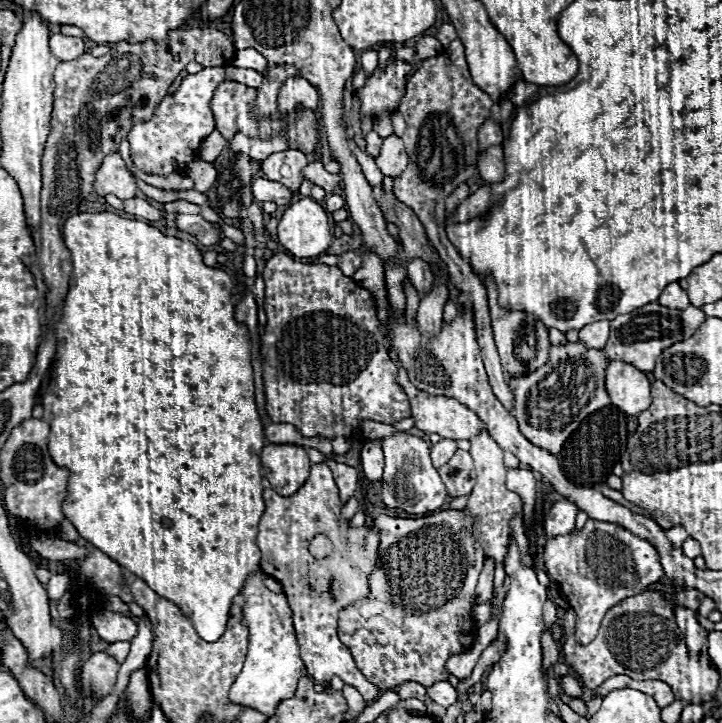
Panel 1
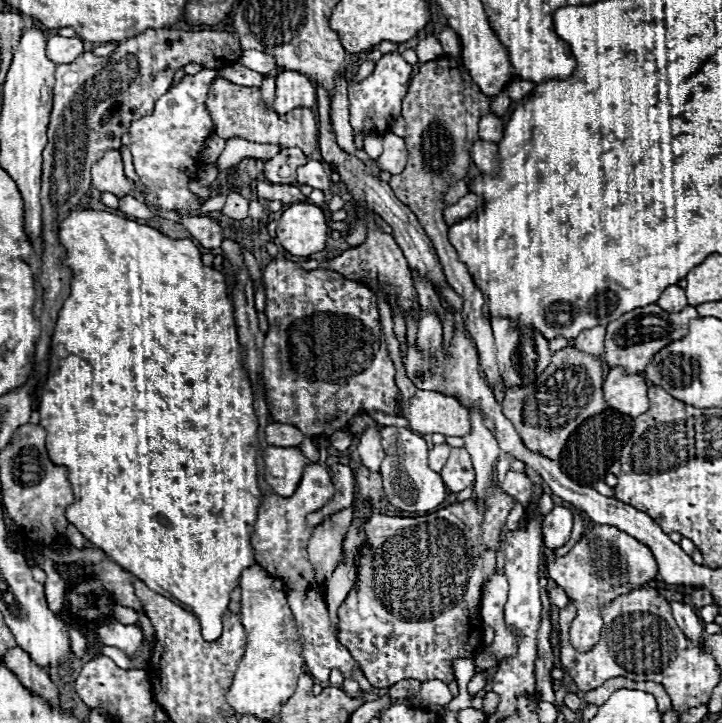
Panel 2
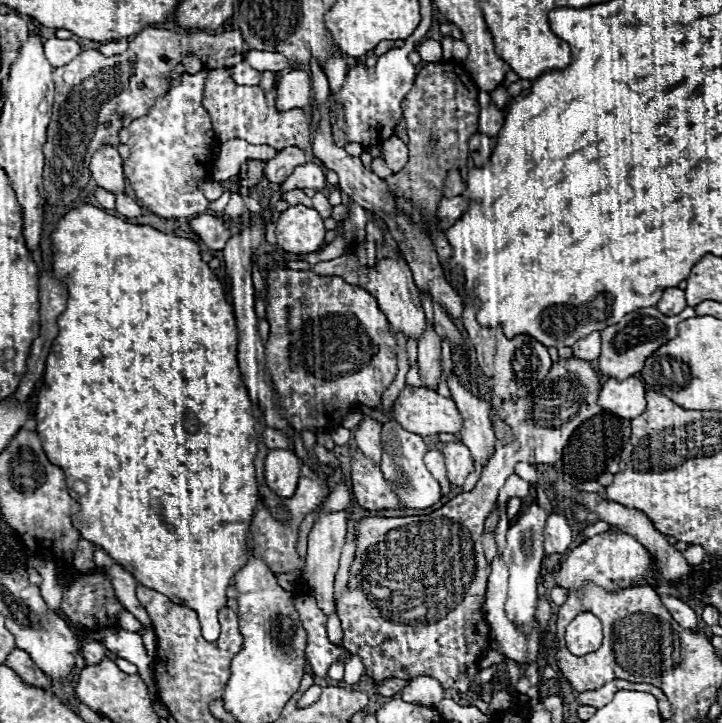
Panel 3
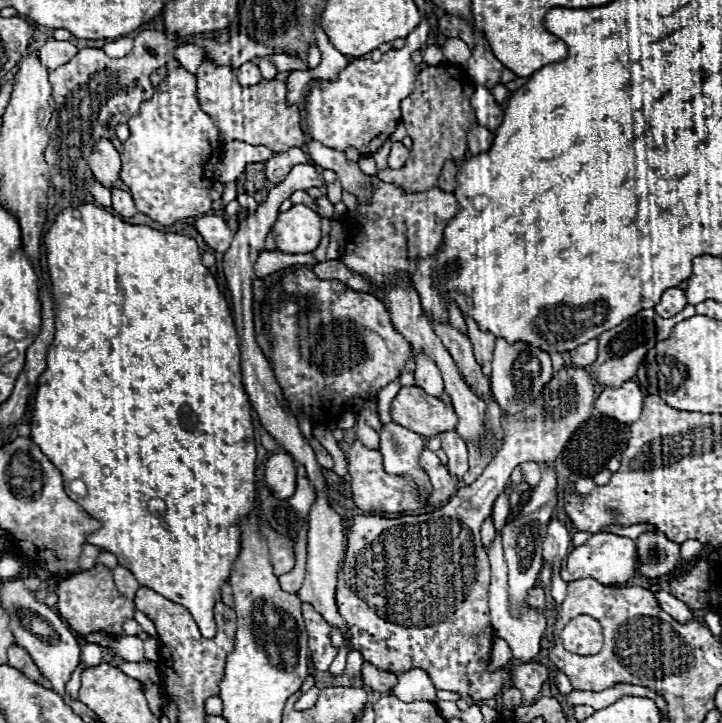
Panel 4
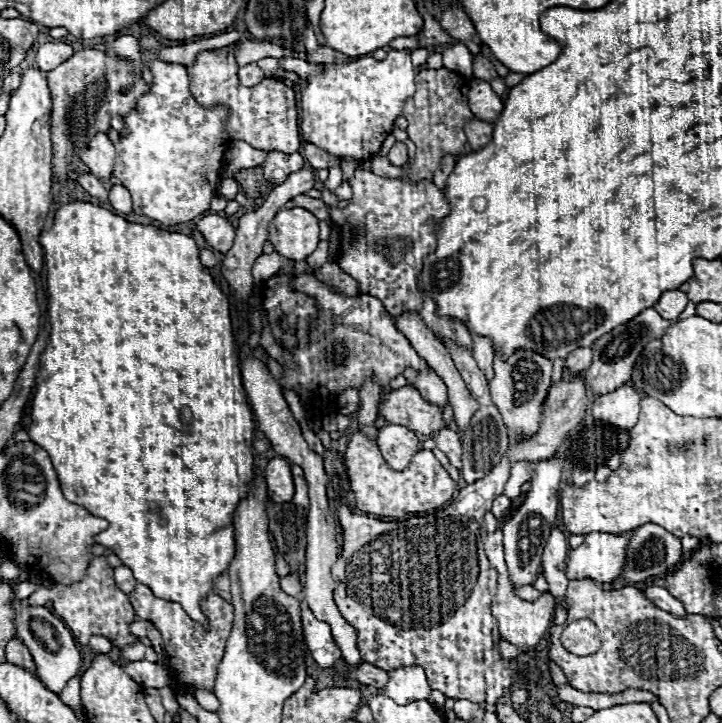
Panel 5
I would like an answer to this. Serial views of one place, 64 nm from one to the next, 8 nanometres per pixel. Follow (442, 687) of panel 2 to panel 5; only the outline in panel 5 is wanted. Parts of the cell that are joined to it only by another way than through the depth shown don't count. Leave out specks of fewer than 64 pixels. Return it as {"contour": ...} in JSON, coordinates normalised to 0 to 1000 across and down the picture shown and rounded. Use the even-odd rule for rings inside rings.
{"contour":[[[562,921],[540,927],[540,943],[532,952],[532,963],[543,965],[551,974],[593,968],[598,952],[590,943],[590,932],[582,921]]]}

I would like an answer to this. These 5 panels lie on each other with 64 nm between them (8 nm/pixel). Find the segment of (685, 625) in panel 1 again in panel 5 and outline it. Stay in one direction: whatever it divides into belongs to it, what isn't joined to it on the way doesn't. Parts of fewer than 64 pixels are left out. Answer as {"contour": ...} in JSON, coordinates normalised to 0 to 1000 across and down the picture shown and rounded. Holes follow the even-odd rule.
{"contour":[[[903,811],[903,813],[895,813],[892,819],[895,819],[895,824],[898,824],[914,844],[922,844],[925,849],[934,849],[934,852],[939,852],[939,855],[950,852],[950,844],[947,844],[945,833],[939,833],[934,824],[928,824],[920,813]]]}

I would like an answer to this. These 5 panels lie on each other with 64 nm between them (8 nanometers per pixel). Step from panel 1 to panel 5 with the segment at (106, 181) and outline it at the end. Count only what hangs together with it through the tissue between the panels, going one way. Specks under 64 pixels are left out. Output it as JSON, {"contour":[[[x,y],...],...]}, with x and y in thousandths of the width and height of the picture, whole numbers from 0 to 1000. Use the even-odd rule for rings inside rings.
{"contour":[[[133,185],[125,194],[122,205],[116,210],[111,210],[111,219],[125,232],[125,238],[130,243],[136,243],[141,252],[155,246],[158,224],[161,224],[161,207],[158,207],[158,202],[147,185]]]}

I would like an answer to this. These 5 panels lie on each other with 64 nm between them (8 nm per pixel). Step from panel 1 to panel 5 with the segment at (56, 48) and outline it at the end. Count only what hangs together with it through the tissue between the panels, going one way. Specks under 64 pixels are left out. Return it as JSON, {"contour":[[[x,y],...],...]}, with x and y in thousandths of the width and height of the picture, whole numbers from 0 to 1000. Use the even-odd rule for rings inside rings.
{"contour":[[[64,58],[50,72],[50,91],[61,100],[69,100],[86,86],[91,86],[94,80],[100,80],[100,75],[102,75],[102,66],[89,58]]]}

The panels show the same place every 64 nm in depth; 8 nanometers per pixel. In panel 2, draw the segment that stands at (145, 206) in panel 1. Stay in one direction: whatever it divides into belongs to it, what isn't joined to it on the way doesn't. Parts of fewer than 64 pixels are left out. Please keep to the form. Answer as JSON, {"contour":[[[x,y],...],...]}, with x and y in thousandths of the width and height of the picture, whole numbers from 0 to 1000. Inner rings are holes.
{"contour":[[[183,271],[166,274],[166,290],[177,299],[186,299],[186,302],[211,302],[213,299],[213,290],[205,282],[199,282]]]}

